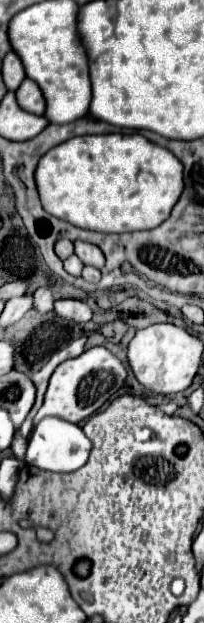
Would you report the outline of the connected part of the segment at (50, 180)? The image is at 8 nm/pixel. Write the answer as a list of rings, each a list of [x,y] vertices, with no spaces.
[[[97,134],[71,138],[41,156],[35,184],[45,212],[77,228],[121,234],[151,230],[167,220],[183,190],[179,160],[141,134]]]

